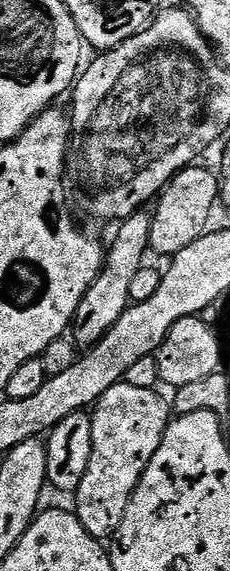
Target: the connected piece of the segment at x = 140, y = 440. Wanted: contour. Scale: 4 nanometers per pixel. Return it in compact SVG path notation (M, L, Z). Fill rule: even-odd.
M123 381L96 401L91 416L94 440L90 468L86 468L86 476L82 476L82 484L76 489L74 513L90 536L108 540L122 524L132 494L162 444L170 421L170 406L164 403L160 392L134 388L134 384Z

